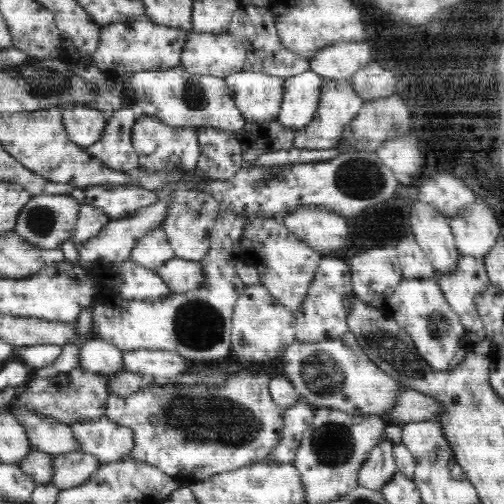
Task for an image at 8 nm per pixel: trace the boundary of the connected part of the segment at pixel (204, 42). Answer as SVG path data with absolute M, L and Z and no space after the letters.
M192 30L187 37L180 64L188 72L225 78L243 70L246 51L234 35Z

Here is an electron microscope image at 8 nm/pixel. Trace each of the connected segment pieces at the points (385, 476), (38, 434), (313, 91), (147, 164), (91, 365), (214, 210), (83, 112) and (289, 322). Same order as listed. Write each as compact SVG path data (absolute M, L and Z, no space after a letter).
M385 431L383 436L384 439L372 448L362 468L358 470L358 485L377 491L384 488L392 476L397 473L397 464L393 457L394 444L386 438Z
M12 408L16 419L24 425L32 448L42 452L58 455L80 451L80 443L76 441L72 427L53 418L38 416L33 412L25 412L23 408Z
M310 70L285 79L277 120L285 127L302 129L312 122L320 102L323 76Z
M142 116L132 128L132 146L139 158L139 166L150 172L182 172L197 168L201 153L197 128L173 127L156 117Z
M88 338L80 346L80 368L105 377L124 369L123 350L100 338Z
M176 190L165 195L170 201L168 216L161 227L166 232L175 257L189 261L199 261L204 258L211 248L211 232L218 214L222 211L220 203L212 195L202 191Z
M72 106L63 112L65 131L81 147L98 142L104 134L108 115L89 106Z
M261 283L245 286L236 302L231 323L231 354L239 364L280 358L285 348L297 340L295 334L295 317L288 308L280 305Z

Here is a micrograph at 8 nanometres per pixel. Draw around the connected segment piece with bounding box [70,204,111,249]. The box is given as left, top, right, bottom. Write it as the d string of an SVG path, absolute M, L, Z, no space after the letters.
M81 204L70 241L80 249L82 243L95 238L102 231L102 227L110 221L111 218L102 212L102 209Z

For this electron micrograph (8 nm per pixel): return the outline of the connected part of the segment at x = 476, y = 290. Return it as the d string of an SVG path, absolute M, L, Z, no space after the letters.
M461 254L458 269L453 274L435 274L434 278L437 279L448 304L464 325L469 344L473 345L484 340L486 330L474 300L484 288L491 285L485 270L485 258Z

